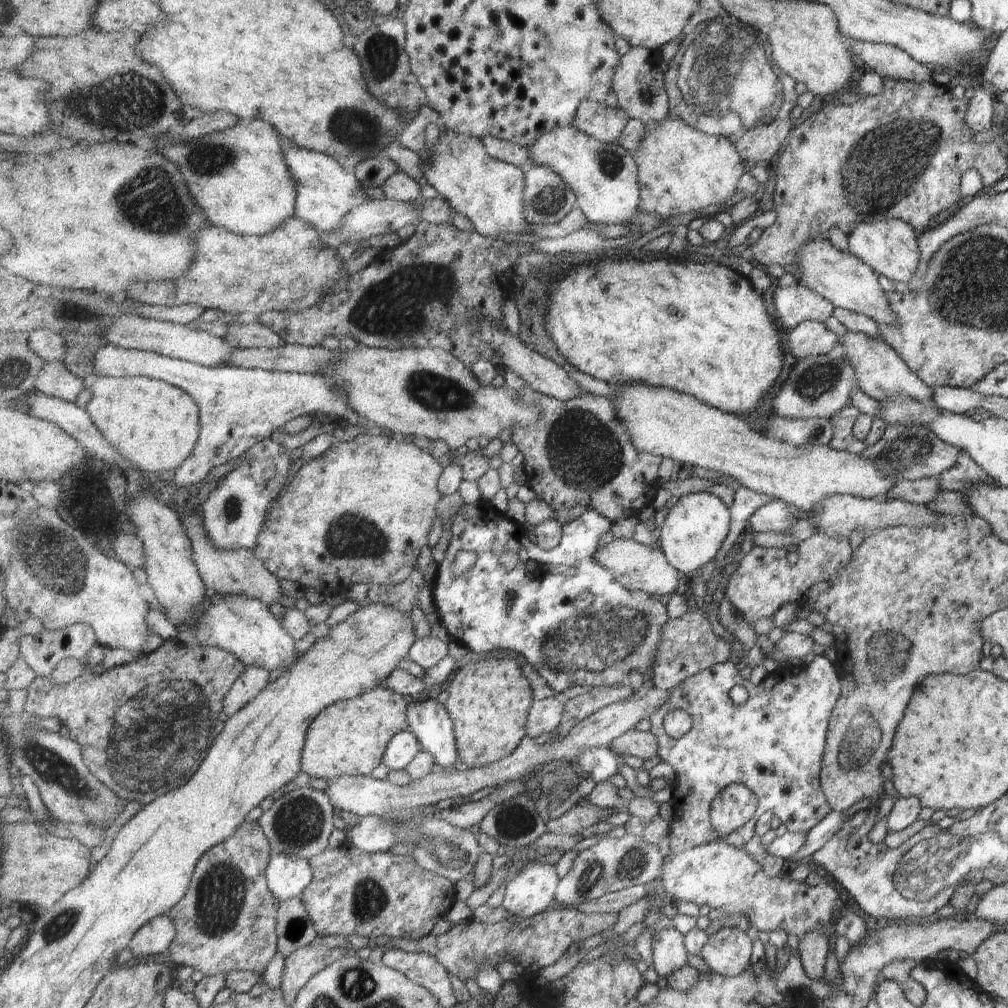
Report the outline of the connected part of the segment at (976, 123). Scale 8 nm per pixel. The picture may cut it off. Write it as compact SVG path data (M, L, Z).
M974 88L973 96L967 100L964 112L964 123L975 133L982 133L991 129L993 118L993 100L996 93L983 88Z

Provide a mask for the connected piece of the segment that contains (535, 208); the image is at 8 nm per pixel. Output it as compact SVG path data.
M534 165L524 175L524 215L531 225L557 224L577 206L577 195L554 170Z

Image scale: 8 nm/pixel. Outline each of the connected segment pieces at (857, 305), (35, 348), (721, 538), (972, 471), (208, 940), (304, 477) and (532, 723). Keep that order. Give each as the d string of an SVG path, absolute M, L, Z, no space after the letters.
M813 237L806 240L795 253L792 264L795 272L791 276L796 280L796 284L821 296L834 307L846 308L851 312L865 315L875 324L892 323L894 315L883 296L884 292L877 284L877 274L856 256L835 249L828 239Z
M45 328L32 330L28 336L20 338L27 341L29 348L45 362L64 360L66 342L60 334Z
M705 491L689 493L680 497L669 510L661 529L658 530L658 546L673 568L692 577L700 566L713 559L721 550L729 534L729 526L730 509L719 500L719 497Z
M963 451L957 453L956 464L950 469L937 475L936 483L941 491L962 491L969 485L975 483L995 483L992 478L987 476L984 470L981 470L968 454Z
M245 821L233 836L210 848L199 859L187 898L183 897L169 912L175 922L176 937L169 947L174 966L192 966L205 977L233 971L263 973L278 950L277 915L280 900L271 890L266 877L272 846L256 821Z
M363 432L351 440L335 443L325 454L303 464L280 492L280 496L270 504L267 520L257 539L257 547L254 548L254 555L258 559L260 558L279 580L285 580L285 578L292 580L298 584L303 592L307 588L320 590L327 598L331 599L337 599L351 588L351 584L355 583L362 582L369 586L372 584L392 585L400 583L415 570L421 547L427 546L427 542L429 542L429 532L431 532L433 520L437 517L435 504L441 500L442 496L438 489L438 480L443 471L443 466L431 456L429 449L415 440L403 437L388 438L383 435L366 435Z
M553 696L535 701L528 715L528 736L541 736L543 732L549 734L553 730L556 731L562 723L567 706L566 702L561 702Z

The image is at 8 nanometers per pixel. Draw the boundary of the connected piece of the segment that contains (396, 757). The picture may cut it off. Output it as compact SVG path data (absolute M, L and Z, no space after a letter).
M407 729L395 735L386 748L385 764L390 770L403 770L421 752L423 745Z

